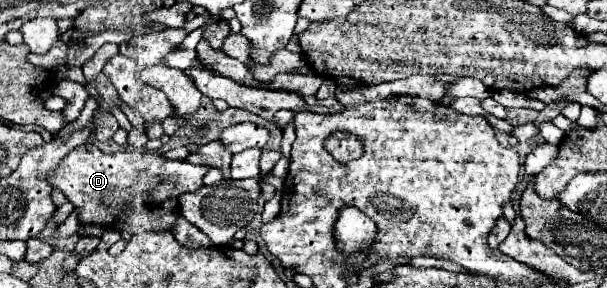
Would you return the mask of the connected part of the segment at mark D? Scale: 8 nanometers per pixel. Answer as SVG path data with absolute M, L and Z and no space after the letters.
M84 143L70 151L58 167L52 171L52 175L46 175L46 179L52 189L60 189L66 199L74 205L74 211L78 213L78 221L84 225L102 225L104 229L116 229L116 231L128 231L128 233L144 233L144 231L172 231L176 223L176 213L180 209L178 197L182 193L198 191L204 183L204 175L208 173L208 167L192 165L188 161L172 161L164 159L158 153L150 151L120 151L120 153L102 153L96 145Z

